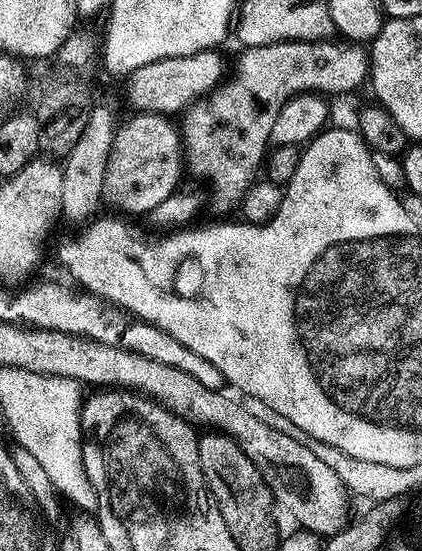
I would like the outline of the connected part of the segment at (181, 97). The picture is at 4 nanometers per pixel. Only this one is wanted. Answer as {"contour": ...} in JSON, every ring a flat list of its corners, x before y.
{"contour":[[215,49,203,50,190,56,163,58,157,62,138,68,130,76,132,87,128,94,132,97,135,109,165,116,176,116,187,111,188,107,211,95,225,81,224,58]]}

